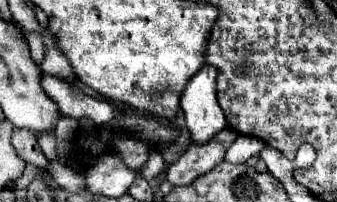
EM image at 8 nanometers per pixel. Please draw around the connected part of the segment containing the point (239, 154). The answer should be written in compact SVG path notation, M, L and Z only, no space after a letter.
M238 135L238 139L232 143L232 147L226 153L226 161L230 163L246 163L248 157L260 153L266 145L260 139L254 137L246 137L246 135Z

